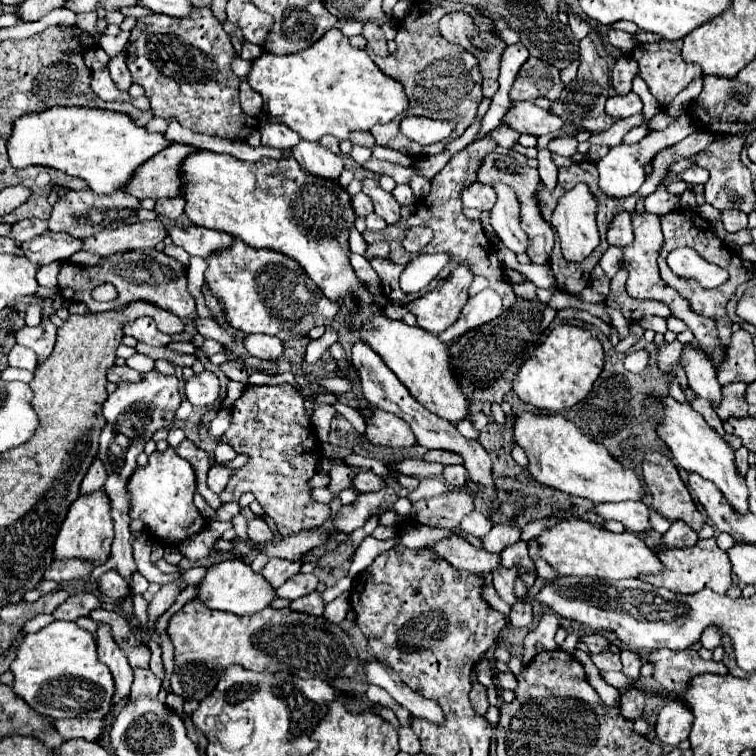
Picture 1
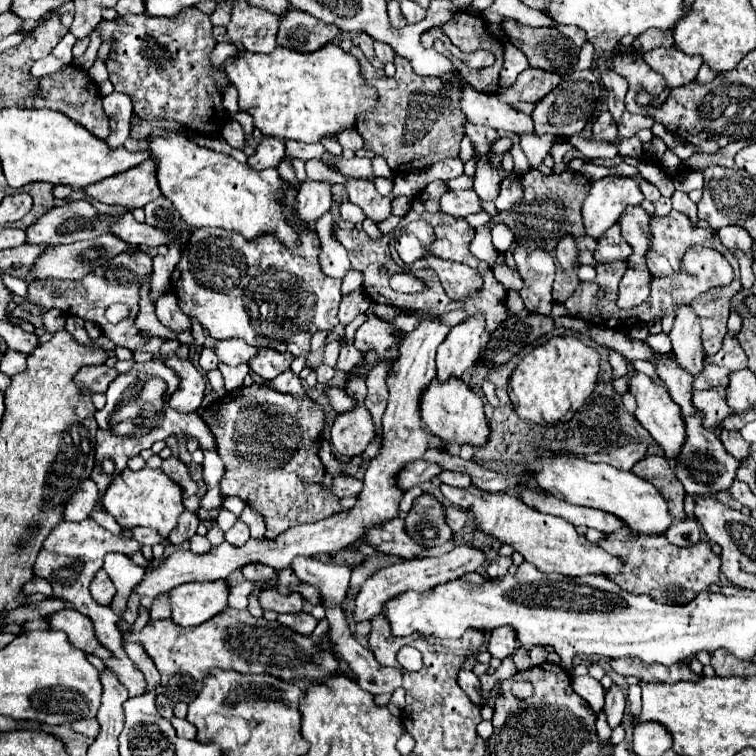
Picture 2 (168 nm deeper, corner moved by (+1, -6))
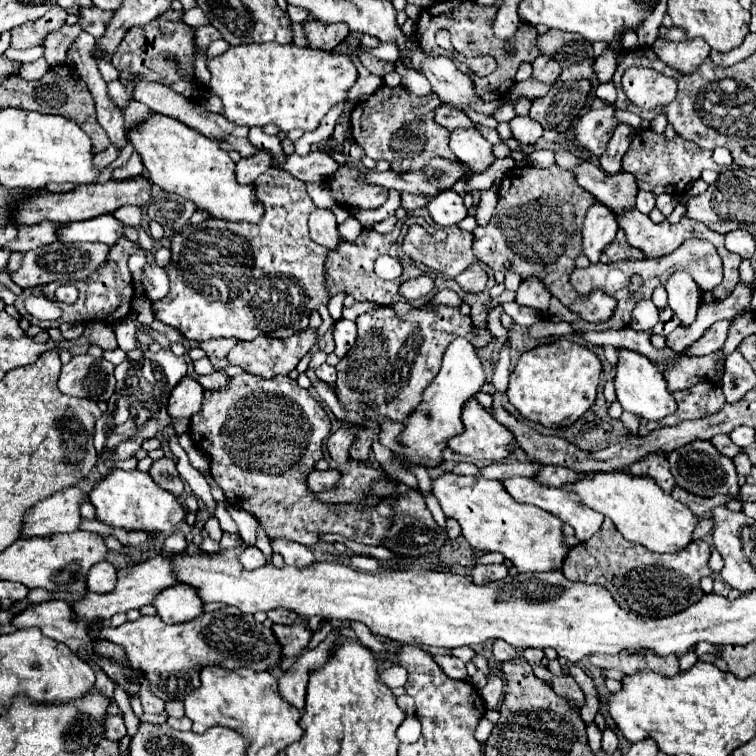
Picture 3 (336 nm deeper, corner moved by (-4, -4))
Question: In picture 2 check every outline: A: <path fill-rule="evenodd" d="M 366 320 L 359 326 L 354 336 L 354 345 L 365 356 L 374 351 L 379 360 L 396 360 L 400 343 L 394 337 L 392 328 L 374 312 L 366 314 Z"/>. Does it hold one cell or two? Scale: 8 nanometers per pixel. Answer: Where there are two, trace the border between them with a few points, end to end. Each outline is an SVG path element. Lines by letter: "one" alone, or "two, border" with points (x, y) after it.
A: one

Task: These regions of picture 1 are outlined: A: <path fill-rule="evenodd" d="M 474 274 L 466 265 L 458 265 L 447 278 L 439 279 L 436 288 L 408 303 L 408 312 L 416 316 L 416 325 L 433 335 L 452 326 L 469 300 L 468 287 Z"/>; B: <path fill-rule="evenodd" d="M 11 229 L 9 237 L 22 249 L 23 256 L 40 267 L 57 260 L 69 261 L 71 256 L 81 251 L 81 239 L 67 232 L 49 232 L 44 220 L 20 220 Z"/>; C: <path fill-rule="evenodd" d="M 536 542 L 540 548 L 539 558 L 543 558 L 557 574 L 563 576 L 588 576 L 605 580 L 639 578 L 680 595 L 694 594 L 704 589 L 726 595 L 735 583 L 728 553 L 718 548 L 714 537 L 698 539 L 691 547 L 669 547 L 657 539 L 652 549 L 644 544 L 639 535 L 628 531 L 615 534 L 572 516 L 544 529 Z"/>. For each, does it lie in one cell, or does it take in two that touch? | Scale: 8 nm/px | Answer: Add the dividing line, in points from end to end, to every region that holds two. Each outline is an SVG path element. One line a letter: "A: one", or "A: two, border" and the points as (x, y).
A: one
B: two, border (46, 228), (34, 238), (23, 241), (19, 245)
C: two, border (653, 549), (662, 565), (662, 570), (645, 572), (638, 577)

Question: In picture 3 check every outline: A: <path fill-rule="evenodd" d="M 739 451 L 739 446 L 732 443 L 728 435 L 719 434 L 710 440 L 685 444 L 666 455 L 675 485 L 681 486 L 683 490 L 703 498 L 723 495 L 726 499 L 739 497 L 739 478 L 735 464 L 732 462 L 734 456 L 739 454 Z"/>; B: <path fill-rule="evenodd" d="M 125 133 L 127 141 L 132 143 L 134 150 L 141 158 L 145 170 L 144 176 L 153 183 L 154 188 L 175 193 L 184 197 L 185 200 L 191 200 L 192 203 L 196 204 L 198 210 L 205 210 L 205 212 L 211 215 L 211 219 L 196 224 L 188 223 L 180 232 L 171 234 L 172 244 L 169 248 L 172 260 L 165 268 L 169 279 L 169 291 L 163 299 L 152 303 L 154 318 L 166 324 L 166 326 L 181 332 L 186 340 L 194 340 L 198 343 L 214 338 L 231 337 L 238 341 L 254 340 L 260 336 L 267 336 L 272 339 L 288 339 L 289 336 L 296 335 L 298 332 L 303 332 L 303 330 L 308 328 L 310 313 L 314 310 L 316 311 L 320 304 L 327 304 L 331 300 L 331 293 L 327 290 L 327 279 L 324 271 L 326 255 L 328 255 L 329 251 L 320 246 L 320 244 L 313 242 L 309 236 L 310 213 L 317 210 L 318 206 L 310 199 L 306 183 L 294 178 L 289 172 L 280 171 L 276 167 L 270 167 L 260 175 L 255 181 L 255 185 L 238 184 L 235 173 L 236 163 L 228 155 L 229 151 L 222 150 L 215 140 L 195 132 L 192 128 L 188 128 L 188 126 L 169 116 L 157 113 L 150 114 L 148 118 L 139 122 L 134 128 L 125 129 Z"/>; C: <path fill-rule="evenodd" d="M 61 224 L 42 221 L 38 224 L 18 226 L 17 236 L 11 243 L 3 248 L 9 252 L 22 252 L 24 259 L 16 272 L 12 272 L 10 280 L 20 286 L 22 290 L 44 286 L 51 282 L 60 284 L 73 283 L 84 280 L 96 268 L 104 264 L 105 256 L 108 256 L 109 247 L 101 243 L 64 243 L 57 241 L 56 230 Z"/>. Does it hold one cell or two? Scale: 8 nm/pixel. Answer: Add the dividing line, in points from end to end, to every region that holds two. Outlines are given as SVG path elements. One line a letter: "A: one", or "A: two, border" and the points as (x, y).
A: two, border (709, 440), (721, 454), (731, 459)
B: two, border (255, 185), (254, 196), (263, 208), (258, 222), (211, 219)
C: two, border (56, 241), (45, 243), (24, 253)

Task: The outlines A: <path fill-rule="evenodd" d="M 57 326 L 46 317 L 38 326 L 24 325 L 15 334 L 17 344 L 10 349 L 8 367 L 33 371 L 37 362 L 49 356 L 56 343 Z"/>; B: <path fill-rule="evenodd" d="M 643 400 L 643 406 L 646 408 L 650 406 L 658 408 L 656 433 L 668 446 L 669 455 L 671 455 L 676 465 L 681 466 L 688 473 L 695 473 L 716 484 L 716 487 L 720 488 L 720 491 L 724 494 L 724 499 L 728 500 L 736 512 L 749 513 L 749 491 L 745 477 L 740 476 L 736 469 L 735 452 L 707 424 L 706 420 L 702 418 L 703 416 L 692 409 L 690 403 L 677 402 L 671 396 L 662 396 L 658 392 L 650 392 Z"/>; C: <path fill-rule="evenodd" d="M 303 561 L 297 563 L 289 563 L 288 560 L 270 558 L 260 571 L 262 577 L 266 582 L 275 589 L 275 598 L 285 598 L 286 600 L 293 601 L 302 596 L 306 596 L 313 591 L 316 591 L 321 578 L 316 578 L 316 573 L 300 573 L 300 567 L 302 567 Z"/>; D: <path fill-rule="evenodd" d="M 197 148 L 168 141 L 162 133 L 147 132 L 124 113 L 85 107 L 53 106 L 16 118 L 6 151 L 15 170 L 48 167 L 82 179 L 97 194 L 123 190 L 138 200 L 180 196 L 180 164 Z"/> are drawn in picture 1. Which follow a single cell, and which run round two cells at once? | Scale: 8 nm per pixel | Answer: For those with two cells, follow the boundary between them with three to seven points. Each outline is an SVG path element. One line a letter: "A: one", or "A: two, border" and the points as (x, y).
A: two, border (17, 343), (29, 347), (39, 360)
B: one
C: two, border (298, 570), (287, 580), (275, 589)
D: two, border (170, 143), (142, 163), (122, 184), (122, 189)

